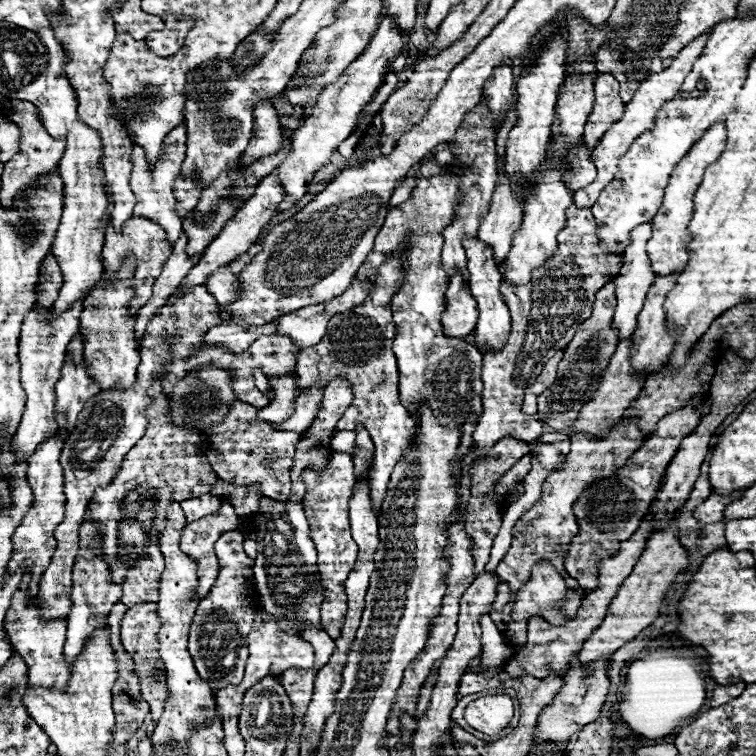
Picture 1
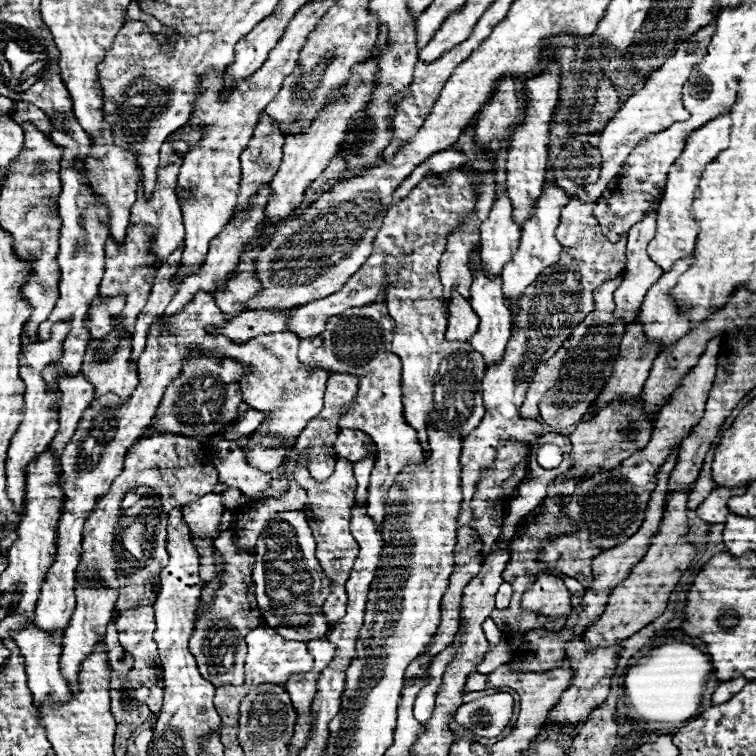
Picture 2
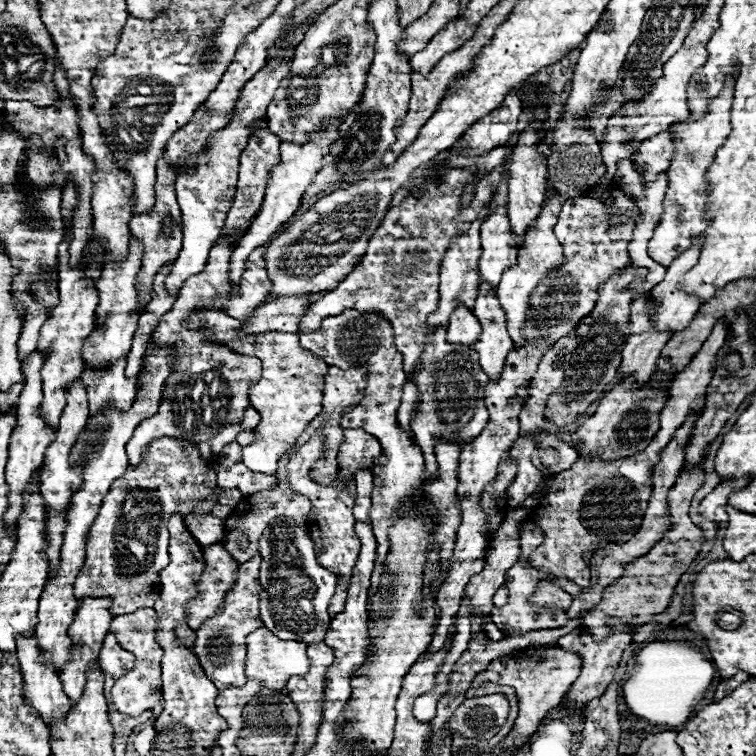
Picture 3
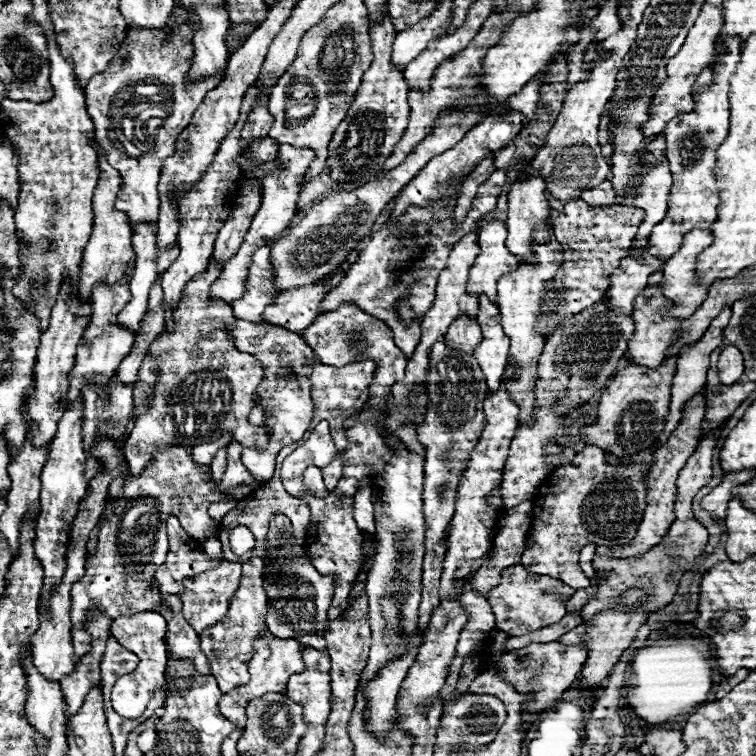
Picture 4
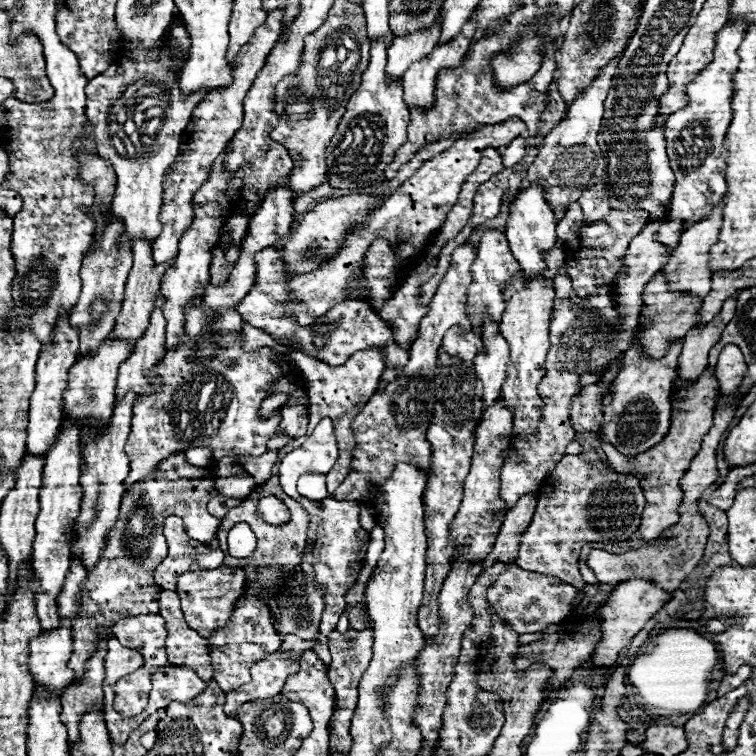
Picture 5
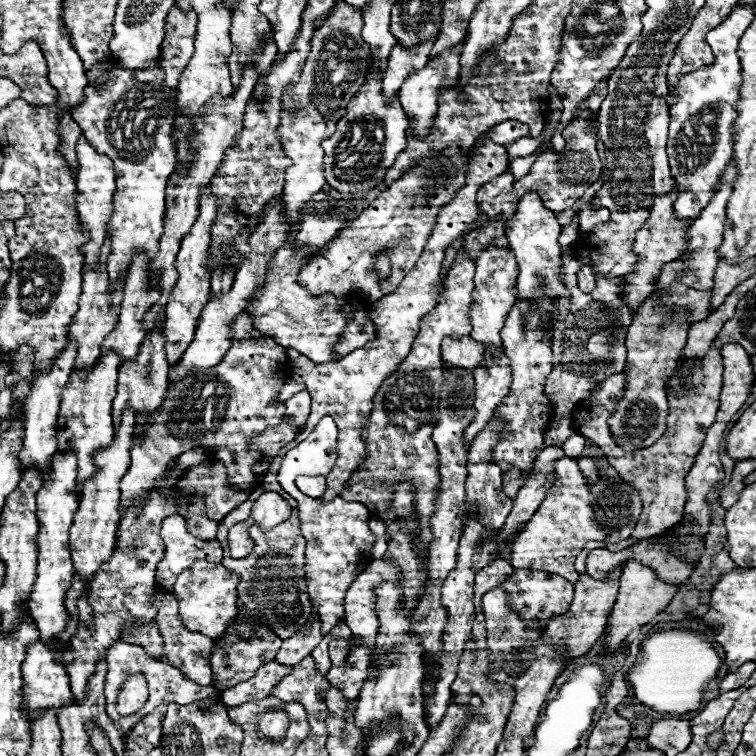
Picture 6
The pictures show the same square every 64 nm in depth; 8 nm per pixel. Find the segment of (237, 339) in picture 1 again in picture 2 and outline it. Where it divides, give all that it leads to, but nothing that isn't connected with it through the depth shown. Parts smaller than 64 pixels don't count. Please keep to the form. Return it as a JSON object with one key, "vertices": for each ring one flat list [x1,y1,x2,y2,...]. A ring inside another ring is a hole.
{"vertices":[[292,310,286,312,242,312,236,320,228,320,228,324,220,328,208,328,210,336,228,336,236,344,244,344,250,338,260,334,286,332,286,318]]}

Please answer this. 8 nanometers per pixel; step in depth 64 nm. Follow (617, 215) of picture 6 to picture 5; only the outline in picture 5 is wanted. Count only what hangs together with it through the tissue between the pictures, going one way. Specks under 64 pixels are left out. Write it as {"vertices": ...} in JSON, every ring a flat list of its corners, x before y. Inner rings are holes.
{"vertices":[[576,202,568,205,568,212,557,221,556,234,558,239,564,240,567,244,566,264,568,264,568,268,566,268,566,272,572,280,572,288,576,290,578,298,596,294,598,286,602,286,602,284,612,284,616,274,622,270,622,260,624,260,630,240,640,232,640,228,646,222,648,222,648,212,610,210,610,214,604,216,603,220,586,224,580,205],[582,232,586,234,584,238,582,238]]}

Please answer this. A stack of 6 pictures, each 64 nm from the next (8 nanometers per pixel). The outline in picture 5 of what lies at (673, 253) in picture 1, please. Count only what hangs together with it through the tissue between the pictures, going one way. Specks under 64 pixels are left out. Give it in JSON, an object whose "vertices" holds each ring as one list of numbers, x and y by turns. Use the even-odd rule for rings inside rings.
{"vertices":[[734,22,722,28,716,34,714,60,708,64,692,84,688,84,688,106,668,116,664,134,666,134,666,150,670,158,670,166,676,174,676,184,670,200,668,220,660,224,660,232,656,232,656,240,660,244,668,244,668,248,676,248,680,242,680,234,688,230,692,224,710,216,712,208,720,202,726,192,724,182,724,160,722,160,722,144,726,138,726,130,732,120,732,74,738,66,738,46,744,38,744,22]]}

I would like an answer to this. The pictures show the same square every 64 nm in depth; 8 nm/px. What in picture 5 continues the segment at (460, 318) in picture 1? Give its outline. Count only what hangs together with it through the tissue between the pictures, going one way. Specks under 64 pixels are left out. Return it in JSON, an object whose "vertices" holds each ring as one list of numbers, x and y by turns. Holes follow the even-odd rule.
{"vertices":[[450,328,442,340,442,348,462,360,474,360,474,356,482,350,482,338,474,330,460,332,460,328]]}

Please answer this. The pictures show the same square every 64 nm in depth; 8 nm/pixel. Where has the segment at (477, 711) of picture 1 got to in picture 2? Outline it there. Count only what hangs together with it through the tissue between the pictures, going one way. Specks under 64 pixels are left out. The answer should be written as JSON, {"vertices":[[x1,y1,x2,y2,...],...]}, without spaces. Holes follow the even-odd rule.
{"vertices":[[500,692,500,696,484,696,458,708,456,720,478,736,498,736,512,718,512,696]]}

